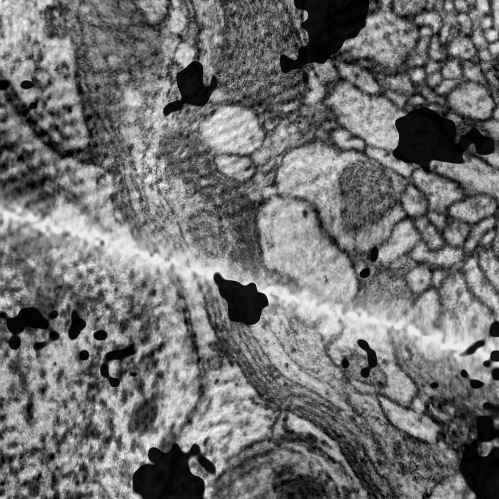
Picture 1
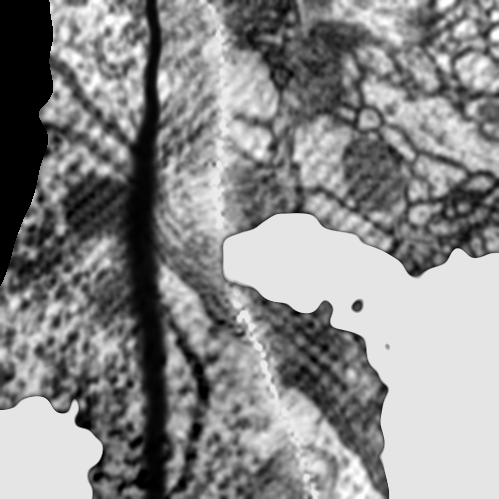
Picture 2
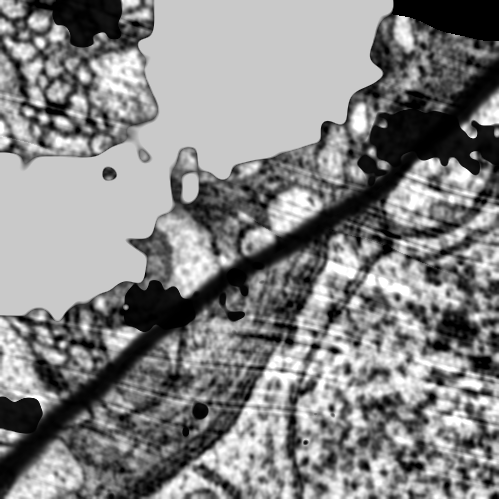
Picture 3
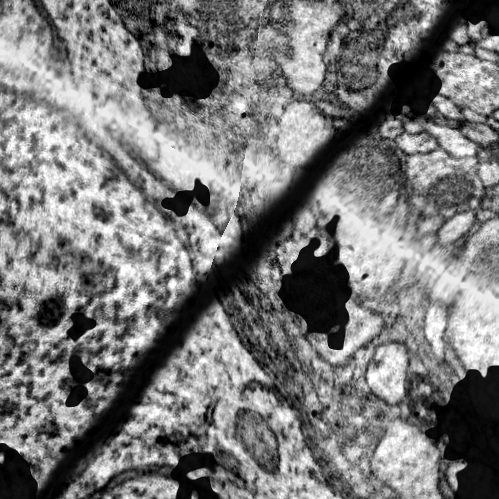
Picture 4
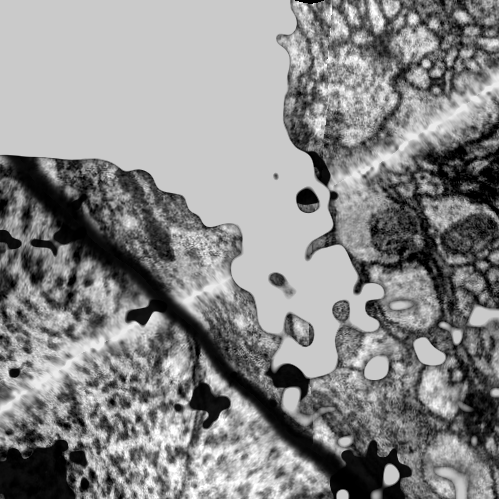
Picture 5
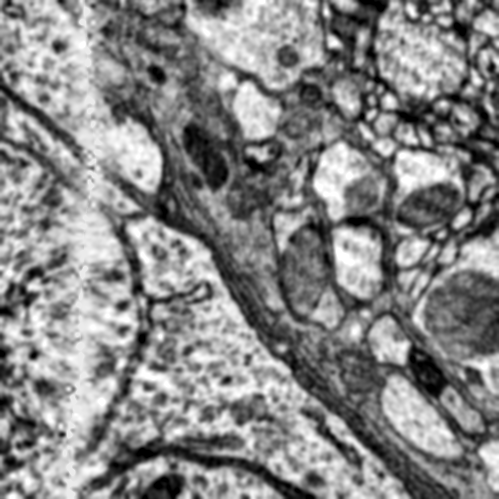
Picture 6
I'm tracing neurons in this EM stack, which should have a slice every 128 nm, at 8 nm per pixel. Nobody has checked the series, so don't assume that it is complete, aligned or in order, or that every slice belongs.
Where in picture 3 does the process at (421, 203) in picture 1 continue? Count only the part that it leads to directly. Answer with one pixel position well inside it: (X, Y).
(86, 316)

